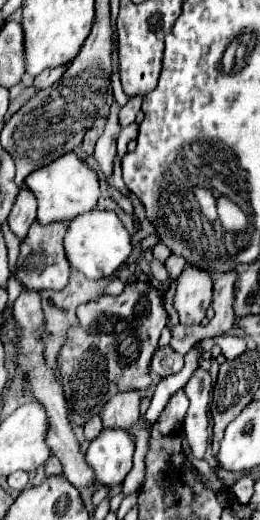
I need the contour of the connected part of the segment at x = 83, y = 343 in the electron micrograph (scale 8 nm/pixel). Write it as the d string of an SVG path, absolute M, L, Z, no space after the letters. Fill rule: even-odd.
M134 281L116 297L98 295L76 311L78 323L70 327L58 355L64 399L74 425L84 427L102 411L116 391L142 391L152 385L150 361L166 327L166 313L158 291L146 281Z

